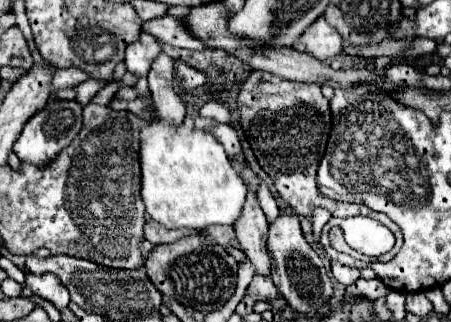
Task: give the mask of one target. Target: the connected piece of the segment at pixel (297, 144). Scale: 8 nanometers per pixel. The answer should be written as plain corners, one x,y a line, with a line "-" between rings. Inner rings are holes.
253,70
247,78
243,90
239,92
239,116
241,126
249,138
249,144
257,156
259,166
273,178
279,196
293,208
293,212
311,218
311,208
321,206
327,208
333,216
369,216
385,224
395,235
395,245
386,254
370,259
378,262
389,262
403,245
401,229
385,214
373,212
365,204
335,202
319,196
315,177
319,168
319,160
323,158
329,130
331,130
331,110
329,100
321,94
319,84
291,82
283,80
275,74

